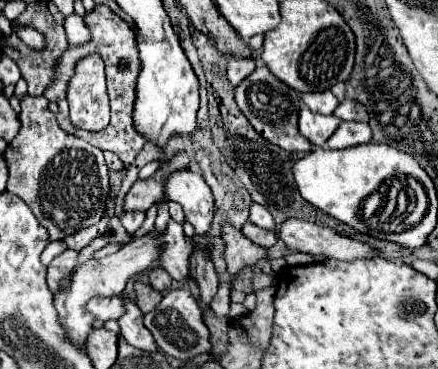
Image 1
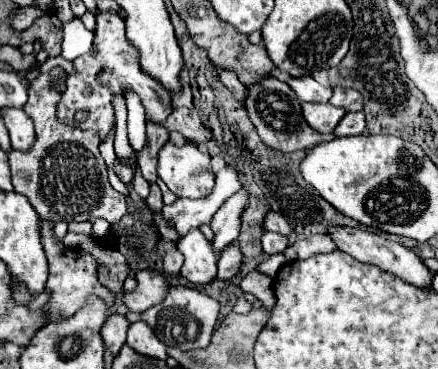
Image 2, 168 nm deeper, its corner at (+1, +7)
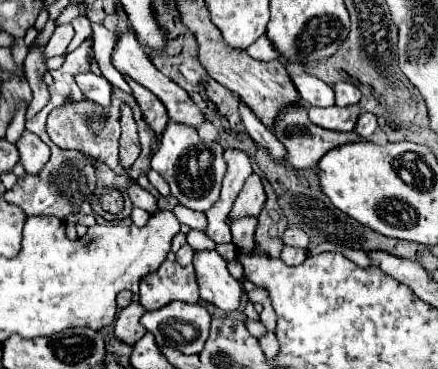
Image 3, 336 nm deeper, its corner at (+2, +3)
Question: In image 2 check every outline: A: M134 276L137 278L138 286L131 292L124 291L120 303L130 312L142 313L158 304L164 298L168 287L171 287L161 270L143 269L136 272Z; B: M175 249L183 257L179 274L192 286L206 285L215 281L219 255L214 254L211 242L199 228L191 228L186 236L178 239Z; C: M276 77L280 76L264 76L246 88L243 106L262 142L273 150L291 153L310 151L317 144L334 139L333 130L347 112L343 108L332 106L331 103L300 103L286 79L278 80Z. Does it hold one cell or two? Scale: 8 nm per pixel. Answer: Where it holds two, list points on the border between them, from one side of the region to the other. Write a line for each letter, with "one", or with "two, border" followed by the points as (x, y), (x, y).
A: one
B: one
C: two, border (301, 103), (303, 118), (314, 130), (325, 135), (330, 132), (332, 133)

